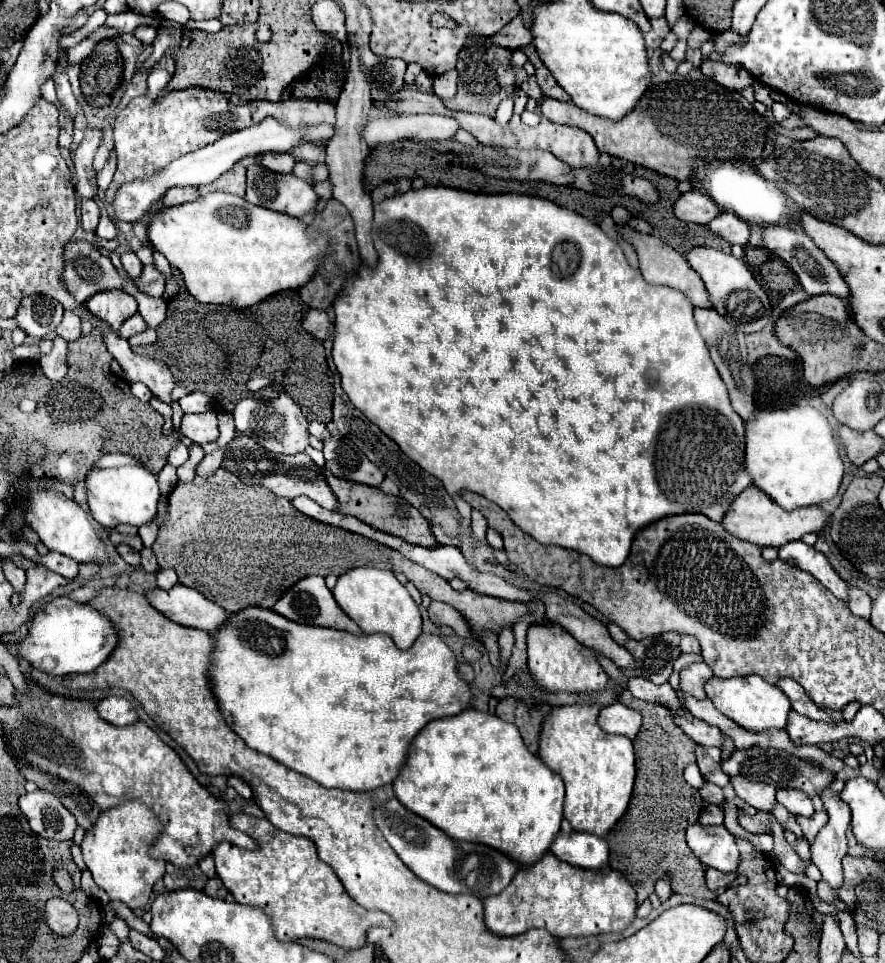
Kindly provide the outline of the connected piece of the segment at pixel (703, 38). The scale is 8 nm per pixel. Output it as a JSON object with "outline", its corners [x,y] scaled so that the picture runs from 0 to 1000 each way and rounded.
{"outline":[[[784,26],[782,34],[777,36],[777,49],[782,49],[782,51],[791,51],[793,45],[798,45],[800,40],[802,40],[802,32],[793,30],[791,26]]]}

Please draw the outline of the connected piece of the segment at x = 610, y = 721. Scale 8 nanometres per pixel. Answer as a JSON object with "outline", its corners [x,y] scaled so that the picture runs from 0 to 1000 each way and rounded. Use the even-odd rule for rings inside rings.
{"outline":[[[692,730],[678,738],[676,751],[687,761],[707,763],[707,765],[716,767],[725,753],[725,742],[703,730]]]}

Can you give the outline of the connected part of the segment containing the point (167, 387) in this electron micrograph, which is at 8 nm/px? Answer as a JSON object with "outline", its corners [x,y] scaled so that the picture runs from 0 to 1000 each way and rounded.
{"outline":[[[120,342],[118,356],[120,356],[120,362],[127,367],[127,371],[140,383],[140,394],[145,394],[149,398],[154,398],[154,396],[163,398],[185,418],[194,416],[192,408],[194,408],[194,402],[199,400],[199,396],[197,396],[192,383],[183,375],[174,375],[174,373],[149,367],[145,354],[133,350],[129,342]]]}

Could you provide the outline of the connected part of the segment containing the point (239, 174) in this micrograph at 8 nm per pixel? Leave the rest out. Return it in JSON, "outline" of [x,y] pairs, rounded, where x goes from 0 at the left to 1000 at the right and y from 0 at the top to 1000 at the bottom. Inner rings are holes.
{"outline":[[[267,169],[251,184],[226,194],[226,202],[237,200],[237,198],[253,198],[253,200],[264,200],[264,202],[273,205],[276,198],[278,198],[278,175],[271,169]]]}

